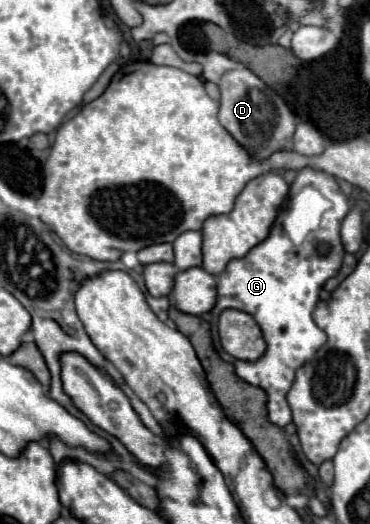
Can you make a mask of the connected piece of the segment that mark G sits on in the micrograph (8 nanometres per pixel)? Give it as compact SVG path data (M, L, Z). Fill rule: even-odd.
M306 167L298 173L296 181L290 187L290 193L298 193L306 185L316 187L326 199L332 201L332 209L326 211L326 219L322 219L320 229L310 233L302 245L292 245L290 237L280 227L274 227L276 237L282 237L282 243L270 243L270 235L268 235L268 239L256 245L246 257L230 261L218 277L218 285L216 285L218 301L210 311L212 339L218 353L222 351L222 347L216 341L218 339L216 321L218 321L218 313L222 313L224 309L240 309L244 313L250 313L258 321L258 325L262 325L262 333L268 345L262 359L254 363L246 363L228 357L228 363L234 365L234 371L240 379L266 391L268 419L278 427L284 427L292 421L290 407L286 403L286 393L294 381L294 371L298 369L298 365L304 365L304 361L308 361L312 353L318 351L320 345L326 343L326 333L322 333L322 329L318 329L318 325L314 323L312 311L318 301L322 285L330 277L334 277L342 265L344 249L340 243L340 223L350 211L350 201L342 193L342 189L338 187L332 175ZM322 243L330 247L326 255L318 255L316 251L318 245Z

